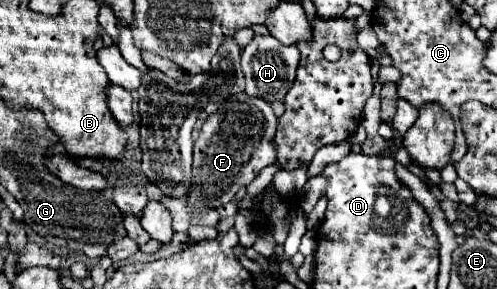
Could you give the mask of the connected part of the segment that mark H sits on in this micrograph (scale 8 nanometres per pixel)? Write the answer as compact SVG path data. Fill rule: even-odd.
M271 35L253 37L251 43L241 53L241 65L243 65L243 73L245 73L245 81L247 81L245 93L249 93L253 97L261 97L263 101L269 101L269 103L283 99L295 81L299 57L301 57L301 53L299 53L297 45L295 47L293 45L281 45Z

